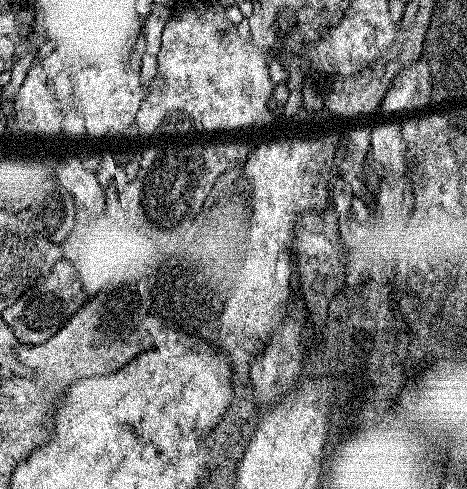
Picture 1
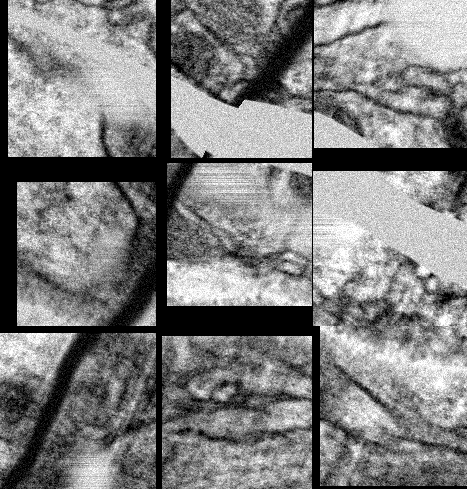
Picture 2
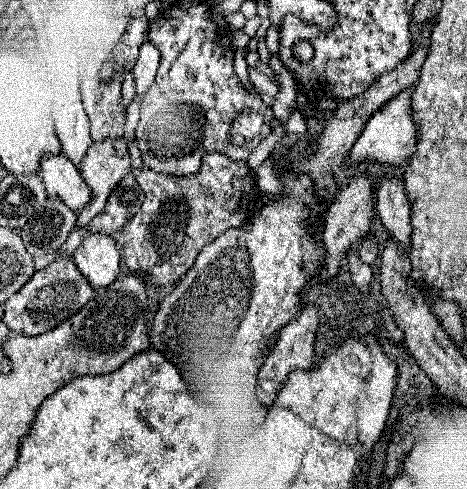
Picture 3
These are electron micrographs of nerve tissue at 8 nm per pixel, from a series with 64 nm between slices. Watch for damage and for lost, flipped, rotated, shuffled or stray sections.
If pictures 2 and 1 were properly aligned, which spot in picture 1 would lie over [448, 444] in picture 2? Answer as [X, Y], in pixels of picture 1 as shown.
[421, 35]

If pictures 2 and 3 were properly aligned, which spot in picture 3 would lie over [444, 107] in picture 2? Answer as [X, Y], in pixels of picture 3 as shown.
[156, 20]

